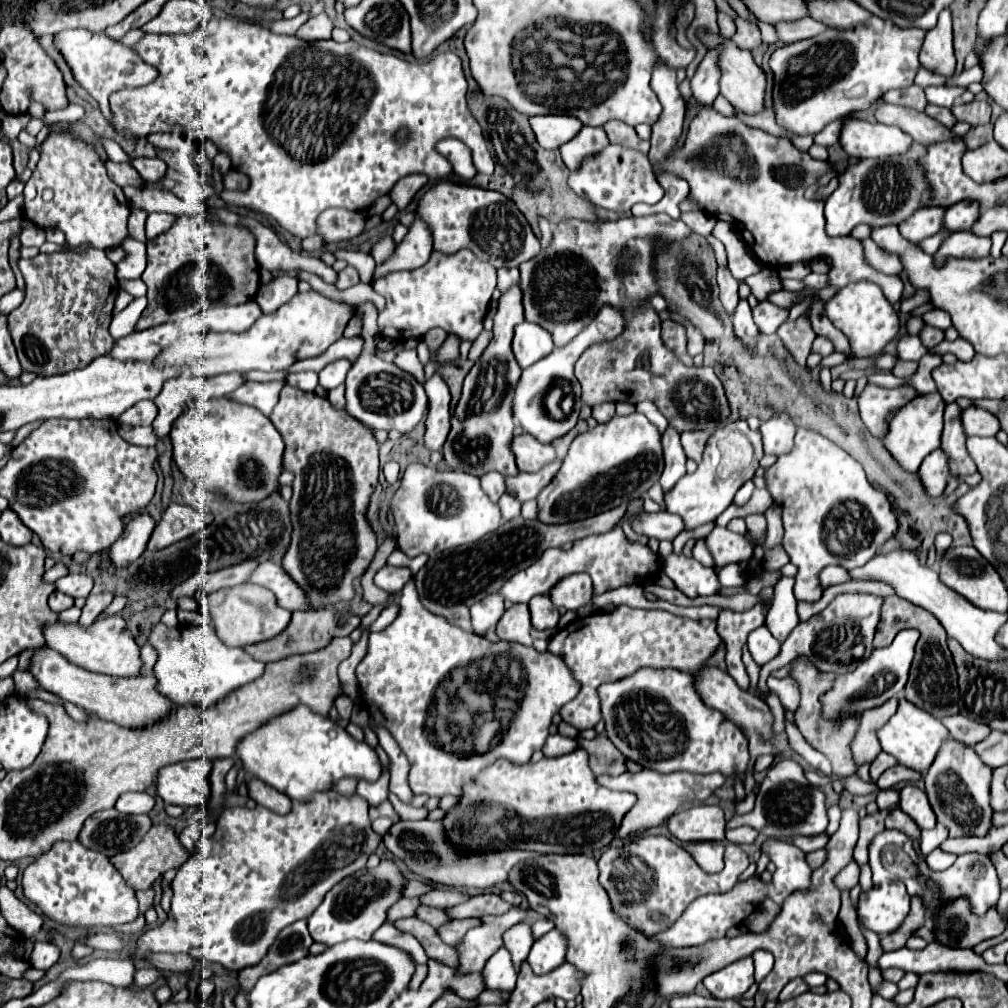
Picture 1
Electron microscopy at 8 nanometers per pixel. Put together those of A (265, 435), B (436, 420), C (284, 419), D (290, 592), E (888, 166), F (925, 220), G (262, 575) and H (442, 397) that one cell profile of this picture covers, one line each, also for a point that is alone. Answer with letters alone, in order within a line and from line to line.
A
B H
C
D G
E
F

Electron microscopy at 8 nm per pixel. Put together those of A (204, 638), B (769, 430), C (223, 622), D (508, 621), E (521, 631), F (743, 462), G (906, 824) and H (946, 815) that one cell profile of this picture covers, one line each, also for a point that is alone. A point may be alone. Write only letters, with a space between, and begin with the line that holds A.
A
B
C
D E
F
G
H

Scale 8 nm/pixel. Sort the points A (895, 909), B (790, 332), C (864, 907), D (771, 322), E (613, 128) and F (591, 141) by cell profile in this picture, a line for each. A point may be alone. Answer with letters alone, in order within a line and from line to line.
A C
B
D
E
F

